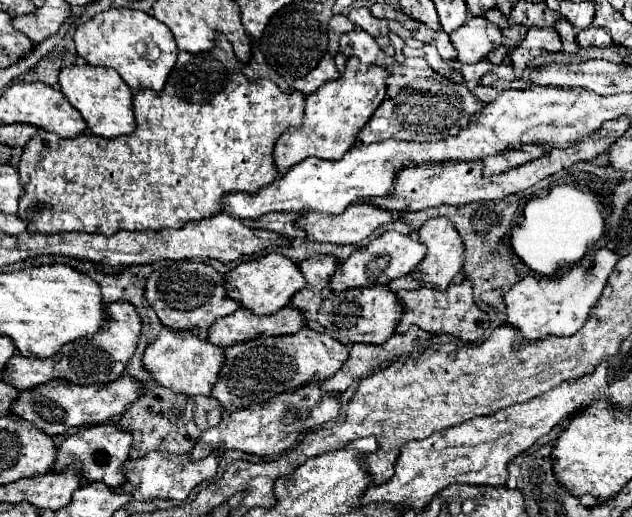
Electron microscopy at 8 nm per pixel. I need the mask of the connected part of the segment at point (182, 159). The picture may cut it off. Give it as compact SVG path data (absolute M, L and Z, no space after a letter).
M218 34L216 46L208 52L202 54L178 54L178 62L172 70L172 74L166 80L166 86L156 92L156 90L140 90L134 100L134 116L136 116L136 130L126 136L118 138L100 138L90 132L78 134L74 138L60 138L52 132L38 130L36 136L30 138L30 142L24 148L24 154L18 164L18 174L22 180L24 194L20 198L20 216L26 216L26 210L30 206L44 206L46 210L38 212L32 224L28 224L28 232L44 232L44 234L56 234L56 232L96 232L96 234L114 234L120 230L162 230L162 228L180 228L184 222L190 220L202 220L212 214L216 214L216 208L220 208L220 200L226 192L258 192L264 184L270 184L276 176L276 164L274 164L274 144L284 134L290 126L300 126L304 118L304 104L306 104L306 94L298 90L288 90L282 92L272 80L248 80L242 70L240 70L240 60L234 56L230 42Z

